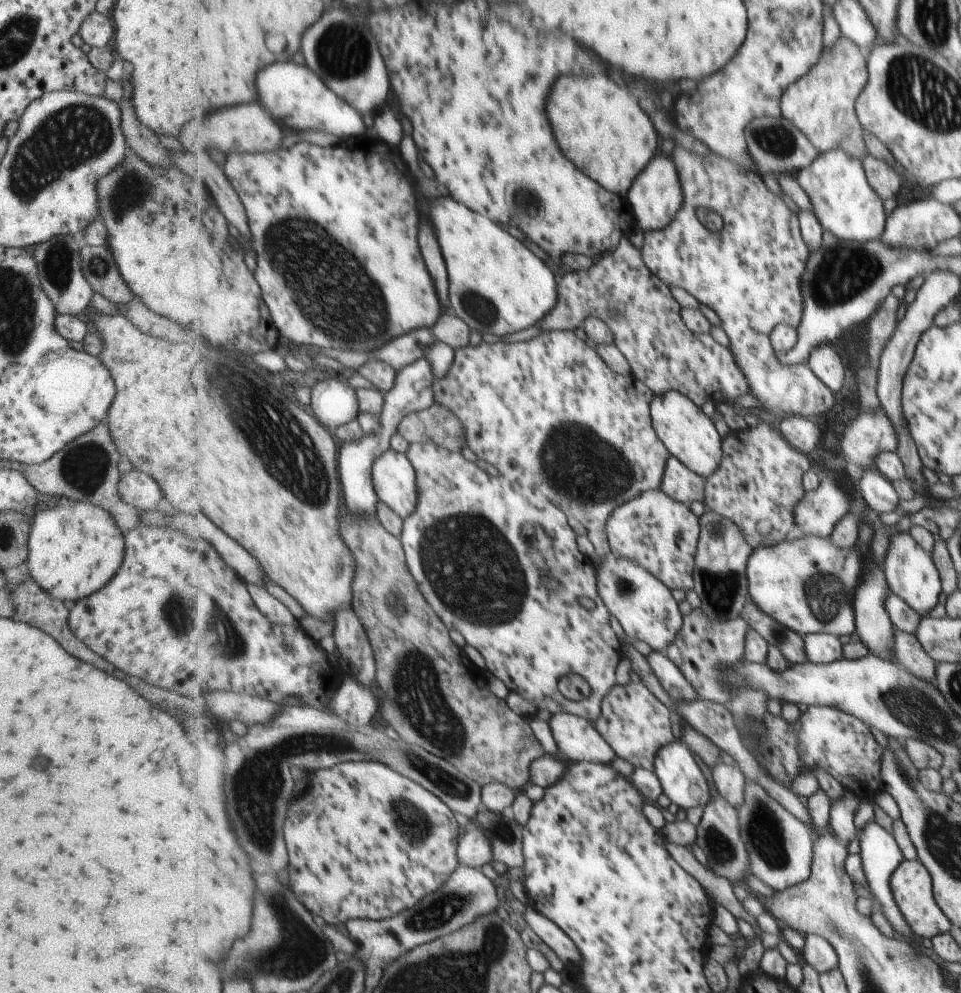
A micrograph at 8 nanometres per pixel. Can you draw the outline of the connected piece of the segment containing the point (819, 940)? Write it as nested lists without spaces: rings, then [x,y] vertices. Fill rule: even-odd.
[[[806,935],[803,951],[805,962],[821,975],[840,966],[836,948],[821,935]]]

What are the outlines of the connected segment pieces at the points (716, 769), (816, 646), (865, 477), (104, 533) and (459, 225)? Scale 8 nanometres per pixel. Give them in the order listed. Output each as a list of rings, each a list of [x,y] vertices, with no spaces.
[[[720,762],[713,766],[710,772],[713,786],[721,796],[734,806],[740,809],[746,802],[746,788],[748,778],[739,766],[729,766]]]
[[[831,633],[804,635],[805,650],[812,663],[834,663],[844,658],[846,640]]]
[[[874,466],[865,468],[856,482],[864,503],[877,515],[891,512],[897,506],[898,494],[893,487]]]
[[[74,501],[73,506],[64,508],[58,505],[49,510],[38,506],[31,524],[27,539],[28,555],[26,566],[28,574],[43,592],[51,598],[66,605],[73,605],[79,599],[93,595],[105,586],[113,574],[117,572],[121,558],[123,558],[124,534],[118,530],[113,519],[97,505],[81,501]]]
[[[437,198],[435,202],[431,200],[431,220],[449,268],[450,310],[459,315],[473,331],[507,336],[539,324],[559,305],[559,282],[555,282],[553,270],[491,218],[469,210],[453,198]]]

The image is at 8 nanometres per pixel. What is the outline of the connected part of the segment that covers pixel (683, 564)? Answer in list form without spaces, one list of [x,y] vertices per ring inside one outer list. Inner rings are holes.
[[[662,488],[650,490],[614,510],[605,530],[613,554],[644,566],[671,590],[694,590],[700,518],[689,505],[671,498]]]

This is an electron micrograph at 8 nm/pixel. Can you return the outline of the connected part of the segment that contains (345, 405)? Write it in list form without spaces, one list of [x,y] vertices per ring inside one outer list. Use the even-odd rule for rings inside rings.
[[[331,374],[323,376],[323,380],[313,386],[309,408],[320,423],[330,430],[334,431],[357,419],[359,406],[356,390],[347,383],[337,381]]]

